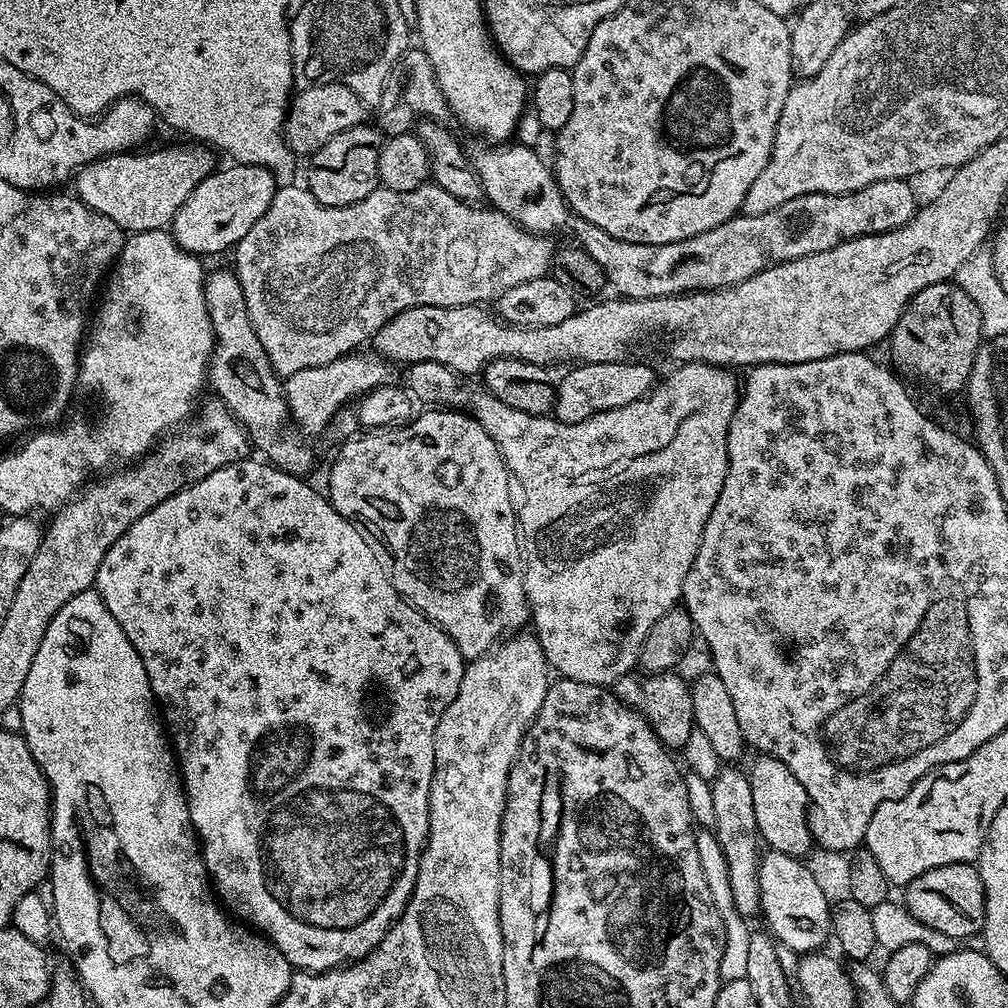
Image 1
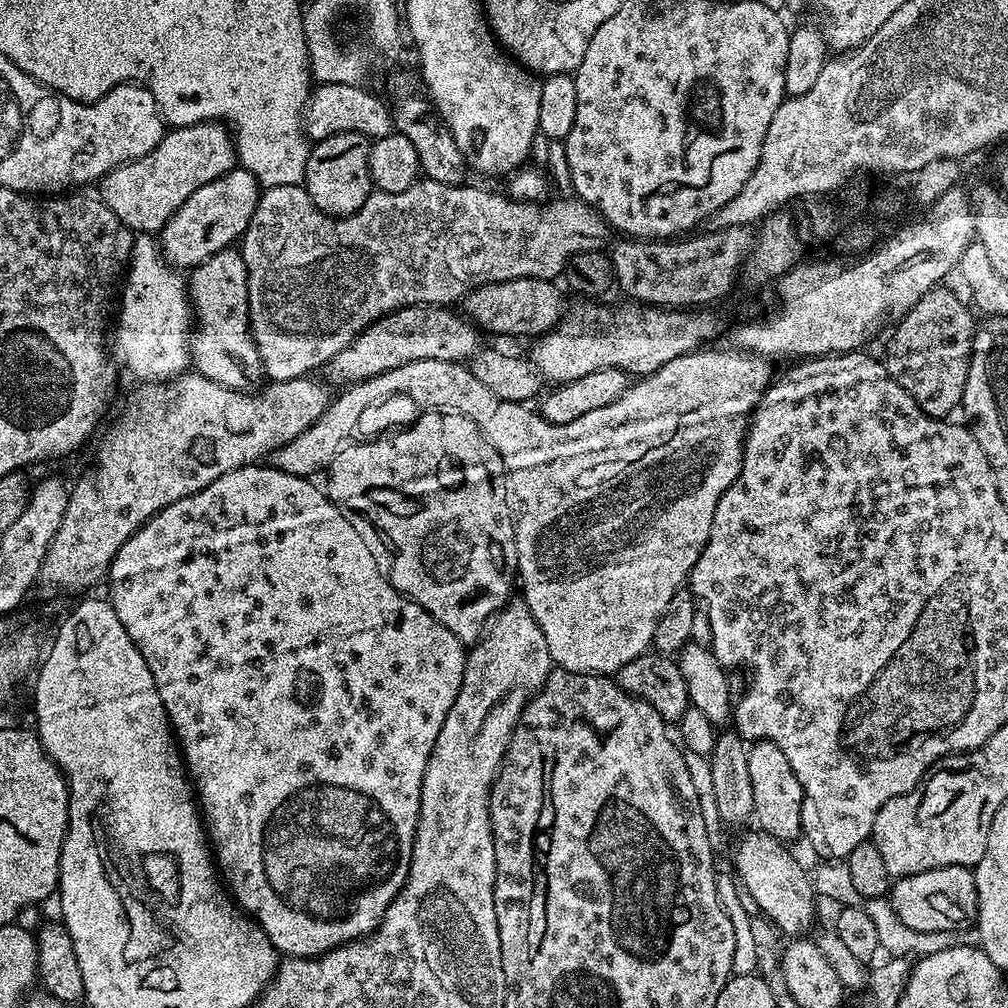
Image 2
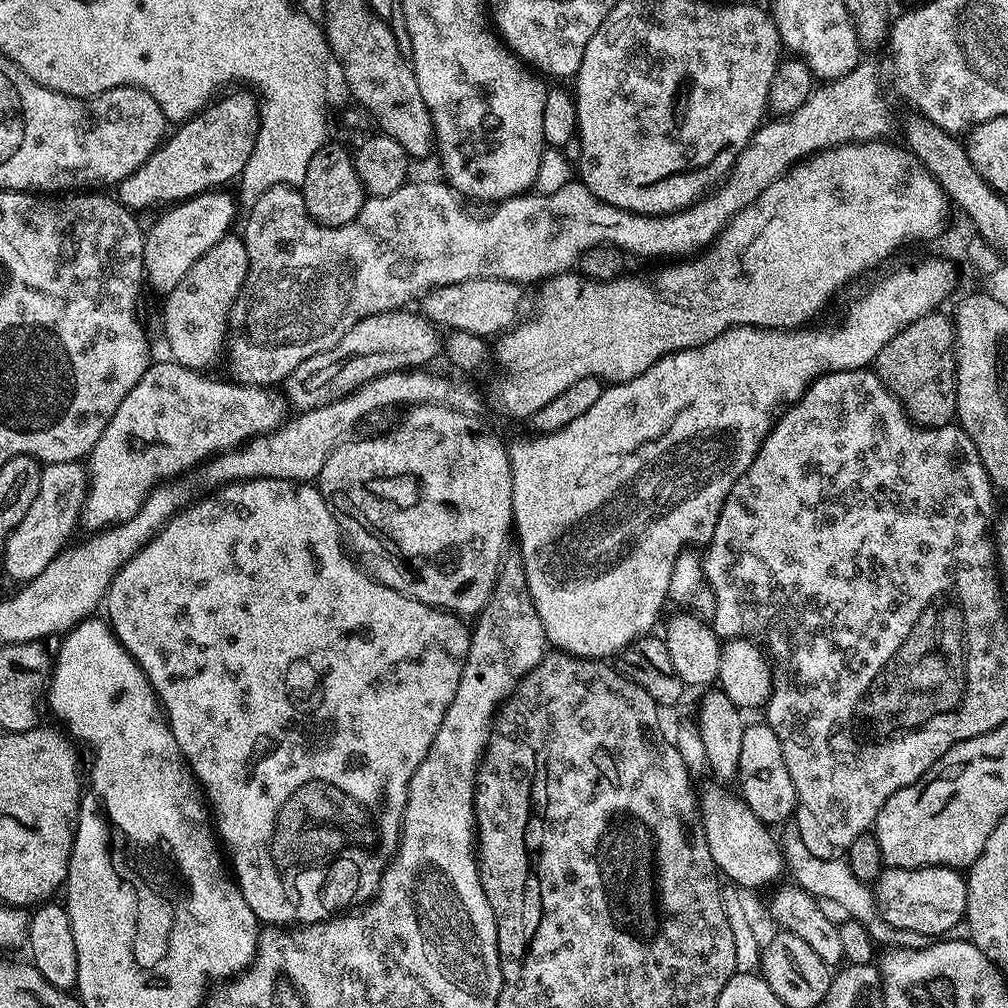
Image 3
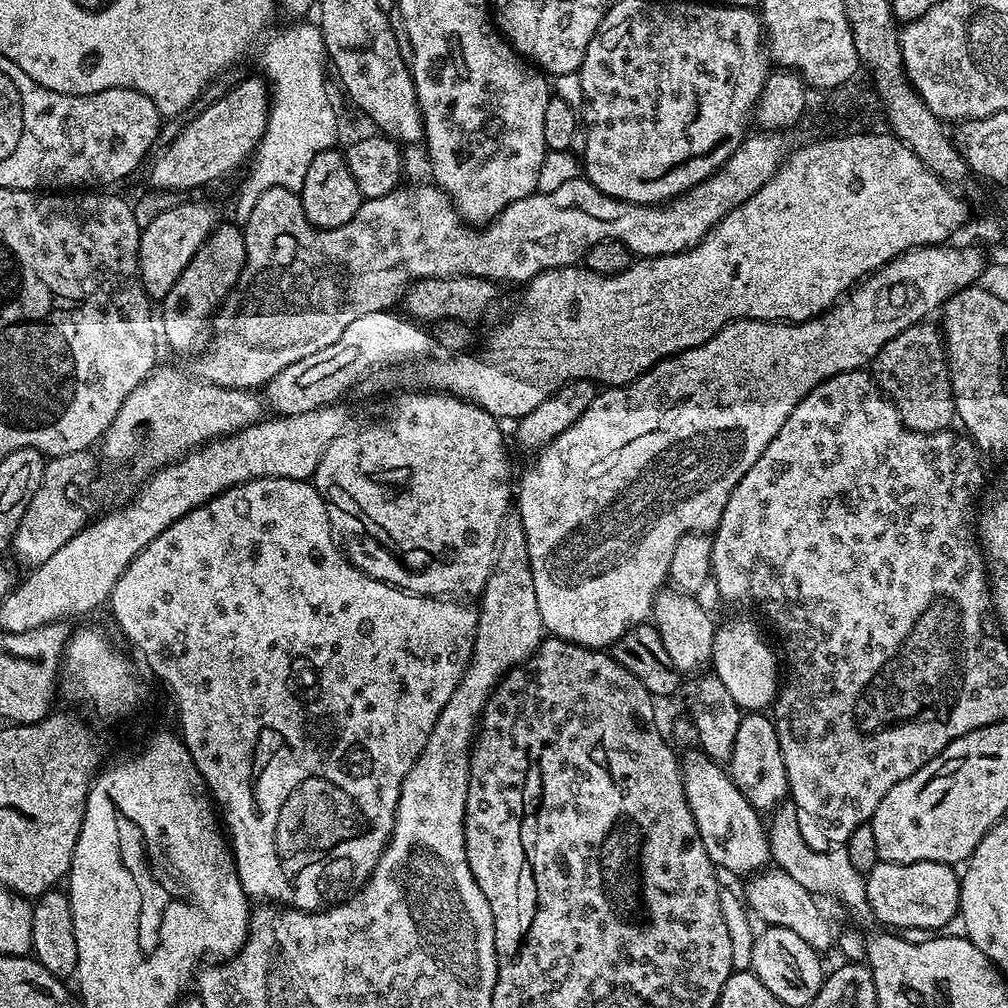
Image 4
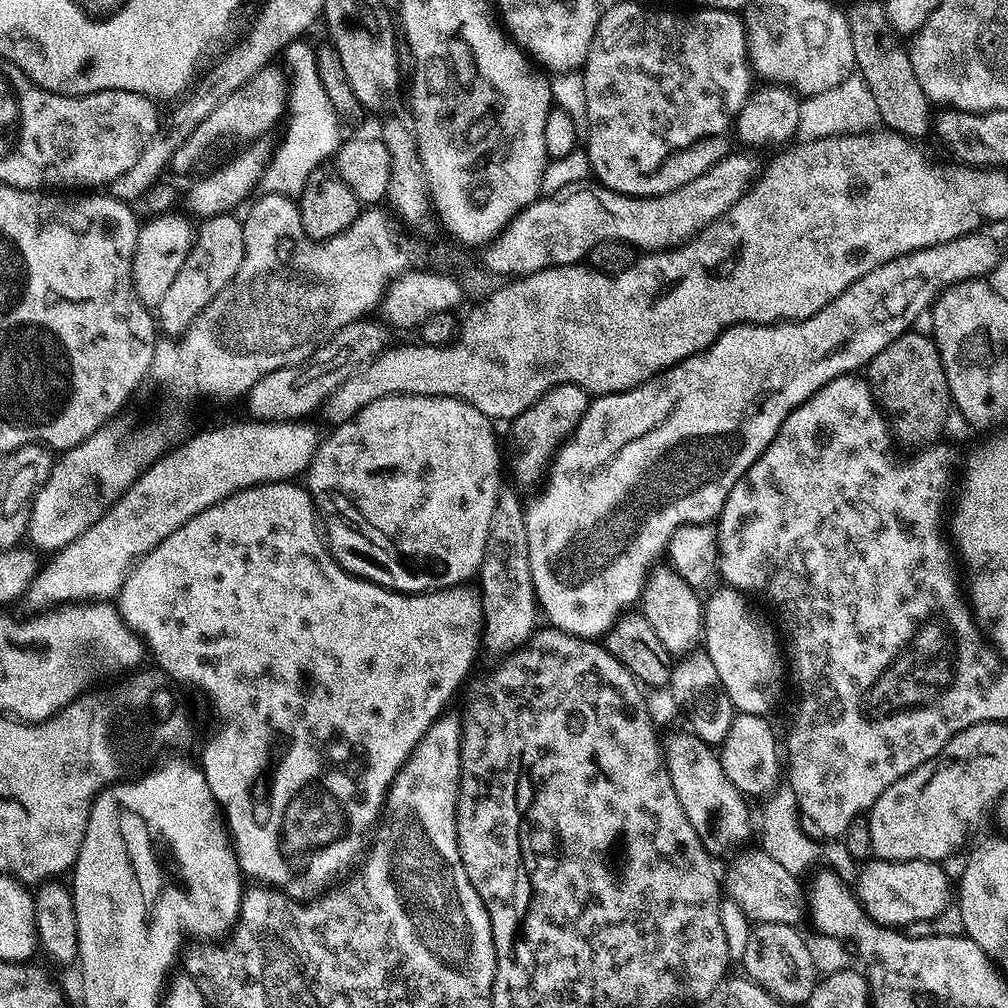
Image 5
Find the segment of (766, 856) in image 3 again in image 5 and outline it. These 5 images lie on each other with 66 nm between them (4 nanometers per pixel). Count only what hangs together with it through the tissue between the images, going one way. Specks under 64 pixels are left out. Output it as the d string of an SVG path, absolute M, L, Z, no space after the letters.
M683 731L673 736L665 735L662 740L664 765L668 767L674 794L678 794L682 810L686 810L686 818L690 818L690 826L694 826L698 838L702 838L702 846L713 854L731 853L740 846L735 844L742 843L748 831L754 828L754 824L752 826L748 821L749 801L744 793L734 787L730 778L726 778L717 749L699 740L695 732Z

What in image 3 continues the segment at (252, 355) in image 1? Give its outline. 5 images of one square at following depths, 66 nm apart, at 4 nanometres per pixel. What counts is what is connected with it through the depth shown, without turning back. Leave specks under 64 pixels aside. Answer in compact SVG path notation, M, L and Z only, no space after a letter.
M229 234L210 246L210 250L206 250L206 254L202 254L202 258L198 258L190 270L186 270L186 278L182 278L182 282L178 282L178 286L167 293L164 334L175 363L187 368L208 370L219 358L220 351L223 348L225 351L230 336L232 307L240 296L247 273L248 255L243 239L239 235Z

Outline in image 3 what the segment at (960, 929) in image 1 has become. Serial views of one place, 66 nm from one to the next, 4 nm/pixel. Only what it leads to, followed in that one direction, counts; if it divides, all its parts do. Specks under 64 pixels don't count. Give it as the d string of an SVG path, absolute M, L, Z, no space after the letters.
M885 867L874 885L874 891L877 908L886 922L931 938L943 937L950 926L965 919L968 910L968 882L954 868Z

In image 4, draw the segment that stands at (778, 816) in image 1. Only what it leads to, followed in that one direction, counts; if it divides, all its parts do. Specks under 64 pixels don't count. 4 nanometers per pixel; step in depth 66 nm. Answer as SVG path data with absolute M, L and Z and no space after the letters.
M764 714L741 715L738 735L734 737L732 757L726 765L738 790L761 813L768 814L789 799L788 775L780 749L775 723Z

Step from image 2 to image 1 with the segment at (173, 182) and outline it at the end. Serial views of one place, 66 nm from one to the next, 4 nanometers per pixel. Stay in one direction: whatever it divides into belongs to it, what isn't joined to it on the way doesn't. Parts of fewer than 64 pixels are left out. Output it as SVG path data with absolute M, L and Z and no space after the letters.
M200 142L172 144L169 148L156 148L141 156L132 156L131 151L115 152L112 156L102 156L94 164L75 173L75 195L86 206L106 214L125 233L145 232L146 230L167 229L174 214L190 198L194 186L205 180L217 167L217 153Z

